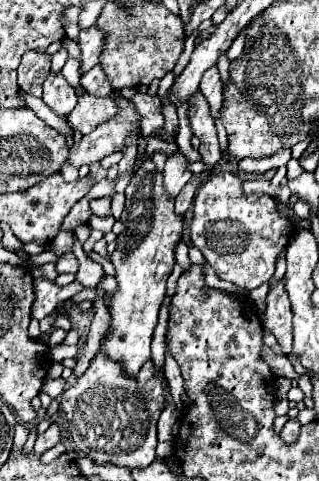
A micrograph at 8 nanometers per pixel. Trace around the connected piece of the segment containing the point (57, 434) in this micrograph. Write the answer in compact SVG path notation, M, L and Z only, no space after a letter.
M53 423L45 433L41 433L41 435L37 437L37 441L35 441L35 451L37 451L37 455L41 455L43 451L55 447L59 441L61 441L61 431L59 431L59 425Z

